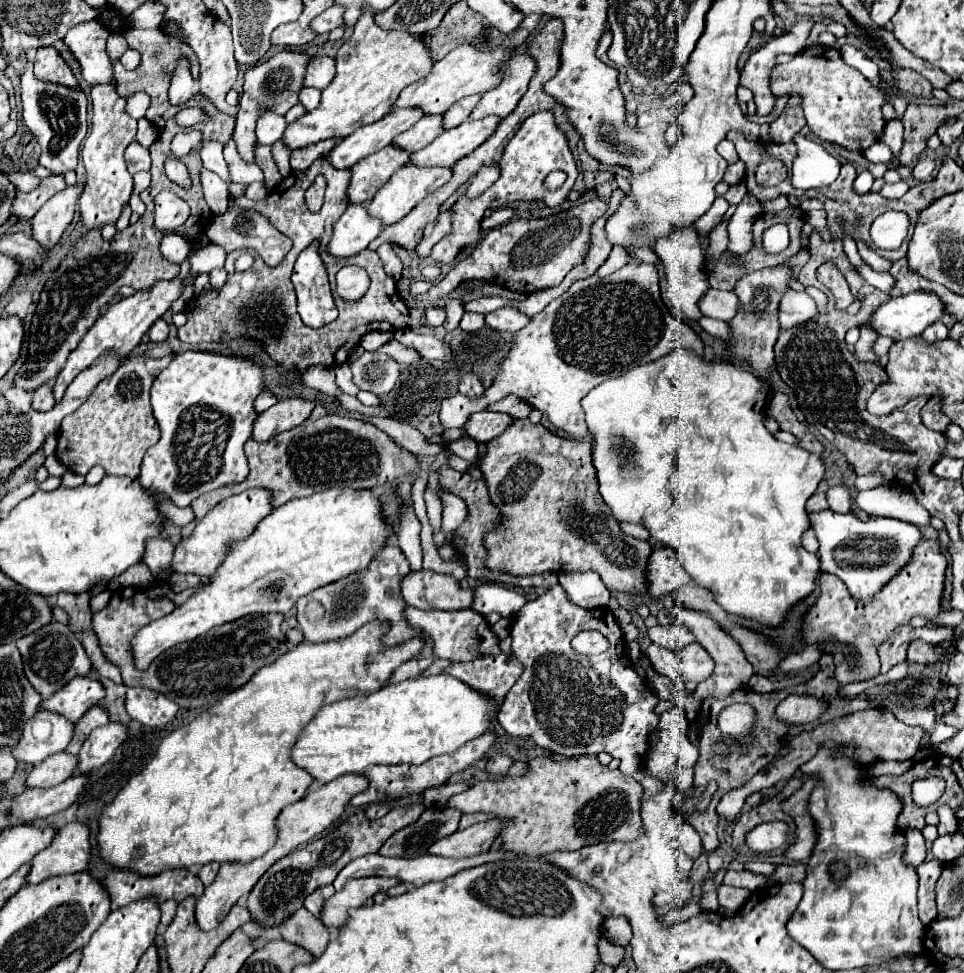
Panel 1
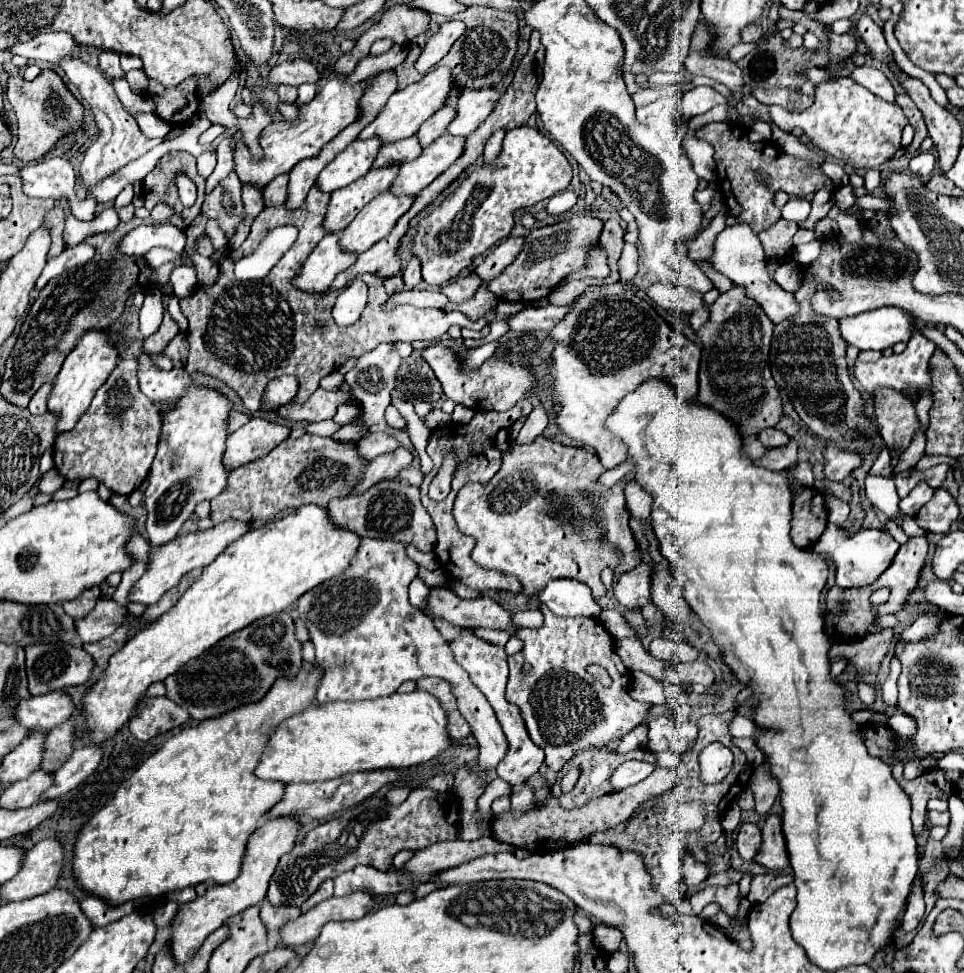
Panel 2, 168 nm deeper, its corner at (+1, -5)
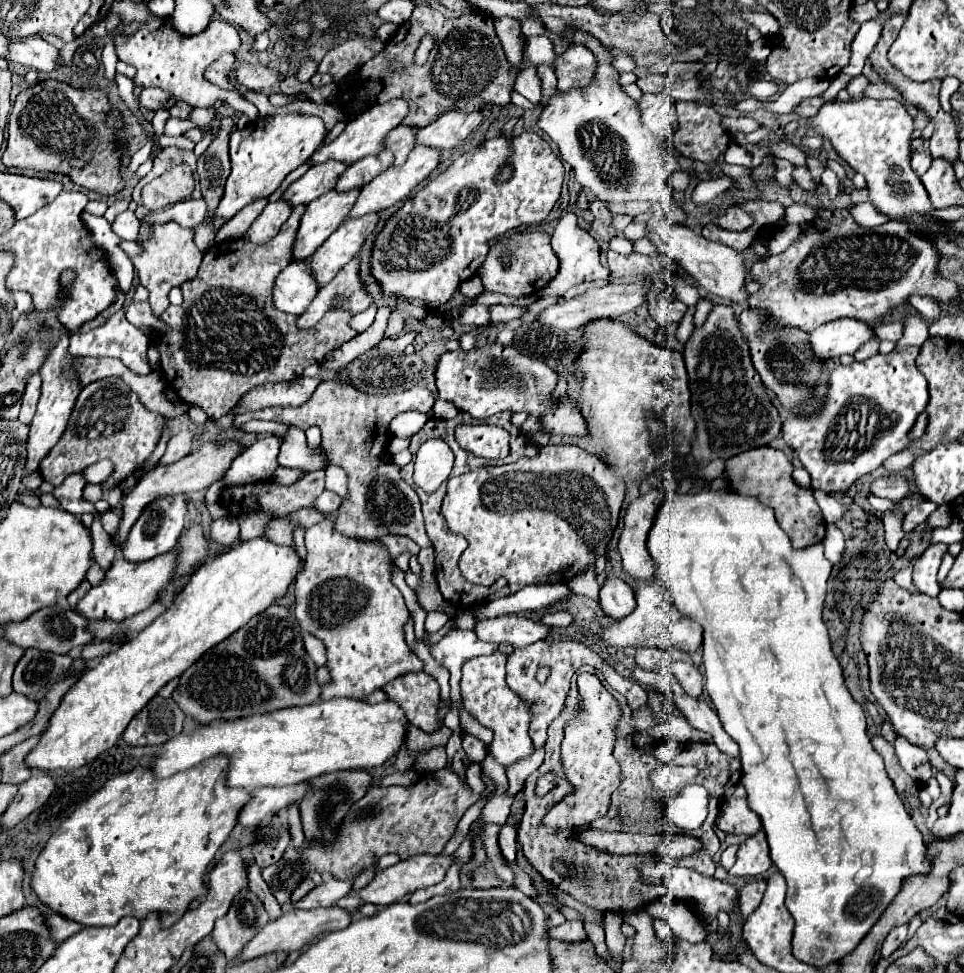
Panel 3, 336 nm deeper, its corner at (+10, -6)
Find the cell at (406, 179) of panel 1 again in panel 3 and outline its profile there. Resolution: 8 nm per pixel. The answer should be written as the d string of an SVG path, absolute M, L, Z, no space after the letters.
M377 213L359 219L345 219L343 225L311 255L309 269L319 289L325 287L337 275L337 271L357 255L365 237L375 229L377 221Z

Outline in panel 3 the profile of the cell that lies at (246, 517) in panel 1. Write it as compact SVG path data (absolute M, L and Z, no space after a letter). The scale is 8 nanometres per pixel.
M175 551L159 555L145 563L129 563L121 555L117 555L105 573L105 579L89 589L89 593L77 603L75 611L89 621L125 621L155 603L155 595L167 585L167 581L171 581L171 571L175 571Z

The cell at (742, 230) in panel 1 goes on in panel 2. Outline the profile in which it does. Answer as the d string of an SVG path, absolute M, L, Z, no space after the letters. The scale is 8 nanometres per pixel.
M738 222L736 226L726 226L726 230L722 230L718 234L716 244L714 244L714 256L710 258L710 262L714 264L714 268L718 272L728 276L732 280L732 284L744 286L746 294L762 306L762 310L768 314L768 318L774 324L784 322L788 318L794 318L800 312L800 304L796 302L794 294L782 290L772 278L768 278L762 242L756 232L748 230L748 226L744 226L744 222Z

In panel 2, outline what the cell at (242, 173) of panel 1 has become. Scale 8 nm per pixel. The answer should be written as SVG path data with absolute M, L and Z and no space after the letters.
M226 138L218 144L216 150L217 164L212 176L206 180L206 194L210 194L212 188L218 186L218 182L224 180L224 176L234 172L234 138Z

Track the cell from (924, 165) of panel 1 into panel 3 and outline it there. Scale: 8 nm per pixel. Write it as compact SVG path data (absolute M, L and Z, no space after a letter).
M913 153L911 165L913 165L913 171L917 175L923 175L929 169L929 165L931 165L931 155L929 153Z

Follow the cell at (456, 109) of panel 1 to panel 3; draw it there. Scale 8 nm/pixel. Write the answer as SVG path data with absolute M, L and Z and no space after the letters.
M399 125L399 127L395 127L395 131L391 131L387 135L383 145L385 145L385 149L389 149L395 155L395 163L393 165L403 165L405 163L409 151L415 145L415 133L417 133L415 127Z

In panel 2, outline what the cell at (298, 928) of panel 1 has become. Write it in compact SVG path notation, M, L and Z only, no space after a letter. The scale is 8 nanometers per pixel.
M266 900L260 904L260 918L262 918L266 930L270 930L270 932L284 928L286 922L296 920L300 914L302 912L296 906L272 906Z

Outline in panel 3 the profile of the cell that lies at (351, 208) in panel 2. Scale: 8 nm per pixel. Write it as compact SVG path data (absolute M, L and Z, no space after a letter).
M359 189L337 193L329 191L311 201L299 221L297 237L291 251L291 261L303 261L311 257L323 241L347 219L349 209L359 197Z

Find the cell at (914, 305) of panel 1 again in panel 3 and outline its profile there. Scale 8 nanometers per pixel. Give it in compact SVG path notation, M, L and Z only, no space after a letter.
M837 319L819 325L809 333L809 355L813 359L829 361L845 353L855 353L865 341L873 339L873 329L869 323L857 319Z

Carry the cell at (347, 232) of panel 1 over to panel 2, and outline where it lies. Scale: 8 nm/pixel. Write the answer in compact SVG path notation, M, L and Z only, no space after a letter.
M340 232L326 234L316 250L304 262L300 274L294 278L294 284L300 290L322 292L328 290L332 280L346 268L356 262L358 254L348 252L340 246Z

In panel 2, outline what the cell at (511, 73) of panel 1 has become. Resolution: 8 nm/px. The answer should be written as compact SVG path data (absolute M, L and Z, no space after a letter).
M494 86L480 90L462 90L456 106L458 116L448 126L448 132L454 136L472 134L472 130L476 130L488 118L488 114L492 114L500 96L502 94Z

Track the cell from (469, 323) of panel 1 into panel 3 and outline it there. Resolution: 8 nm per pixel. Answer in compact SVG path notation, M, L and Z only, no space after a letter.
M473 329L473 331L469 331L469 333L459 335L459 337L457 337L459 347L465 349L465 351L469 351L471 347L475 347L475 339L477 339L477 333L479 333L479 331L483 331L483 329Z

